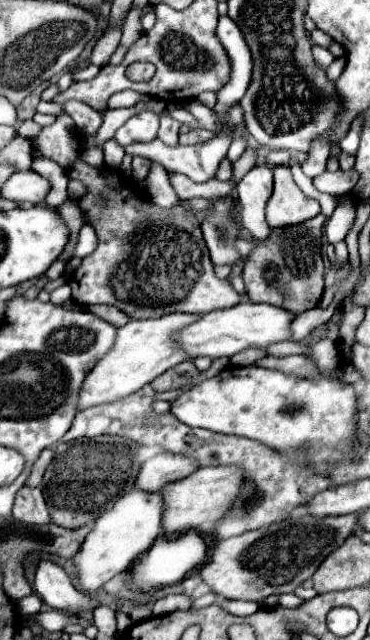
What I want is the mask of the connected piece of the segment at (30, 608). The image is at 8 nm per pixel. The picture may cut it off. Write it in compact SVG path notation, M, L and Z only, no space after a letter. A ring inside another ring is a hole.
M30 594L24 600L20 600L20 612L22 614L36 614L40 610L40 606L42 606L42 600L36 598L36 594Z

